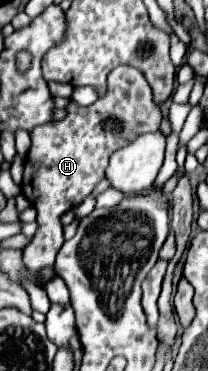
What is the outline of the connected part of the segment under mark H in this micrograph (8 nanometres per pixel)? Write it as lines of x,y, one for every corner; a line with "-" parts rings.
117,66
107,80
107,92
91,106
79,106
73,100
65,106
67,116
61,122
41,124
31,130
31,148
25,158
21,192
37,210
37,234
23,248
23,264
41,280
41,270
53,268
53,260
63,244
61,214
79,206
103,180
109,156
131,144
137,136
159,132
161,108
153,100
153,90
145,74
133,66

